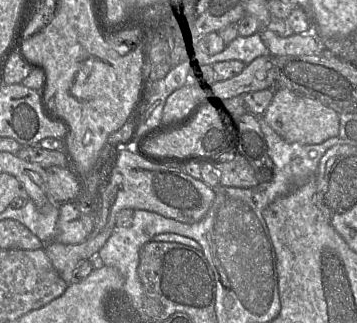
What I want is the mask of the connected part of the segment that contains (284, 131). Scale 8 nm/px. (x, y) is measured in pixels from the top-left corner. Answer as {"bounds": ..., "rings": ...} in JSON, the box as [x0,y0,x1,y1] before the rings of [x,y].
{"bounds":[263,89,339,145],"rings":[[[289,89],[274,90],[274,96],[263,115],[266,123],[285,141],[304,145],[320,144],[339,133],[339,114],[319,101]]]}

